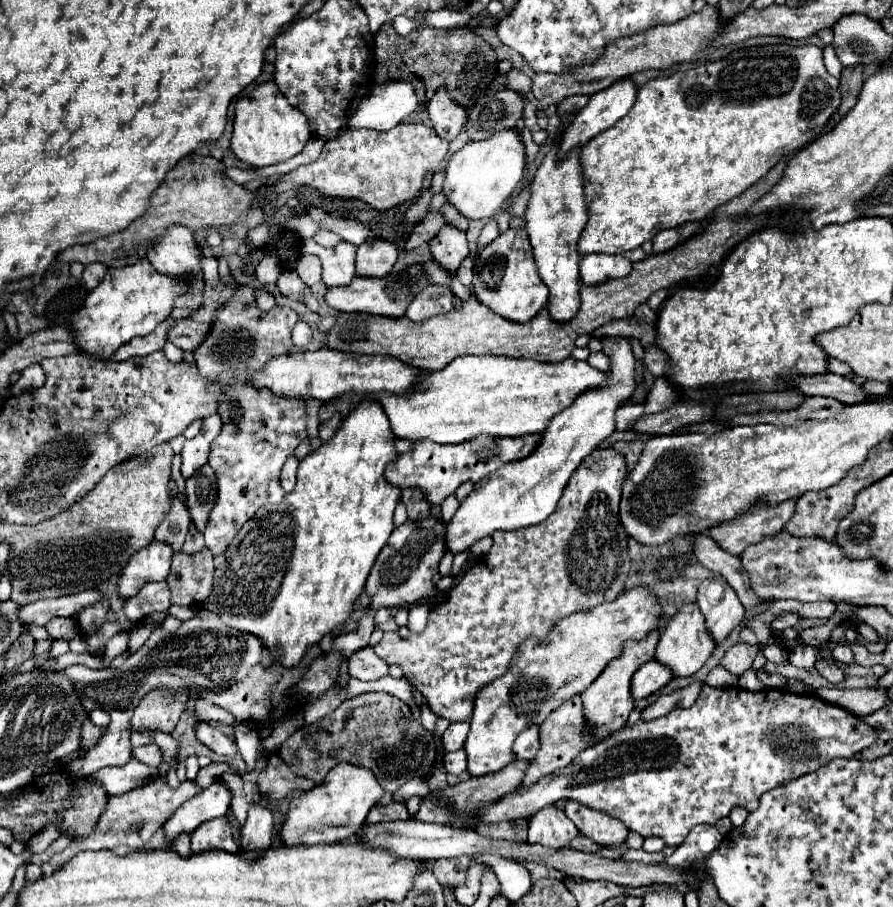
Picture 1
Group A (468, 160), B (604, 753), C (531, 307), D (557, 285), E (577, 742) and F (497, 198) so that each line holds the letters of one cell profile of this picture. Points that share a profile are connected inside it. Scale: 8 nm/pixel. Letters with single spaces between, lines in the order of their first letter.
A F
B
C
D
E

